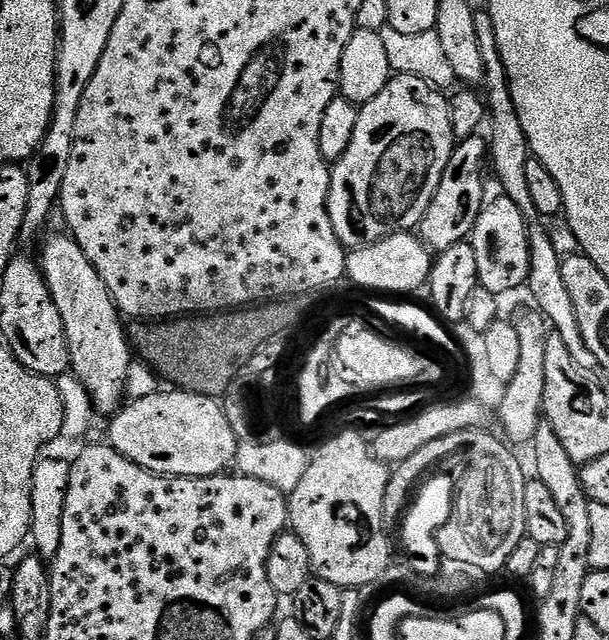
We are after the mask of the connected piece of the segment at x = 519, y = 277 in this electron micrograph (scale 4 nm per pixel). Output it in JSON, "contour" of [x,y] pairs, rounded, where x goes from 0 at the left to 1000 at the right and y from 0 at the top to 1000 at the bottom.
{"contour":[[[829,306],[806,308],[793,322],[770,369],[775,394],[782,394],[782,425],[790,452],[819,463],[837,459],[865,445],[870,433],[870,355],[864,339]]]}

